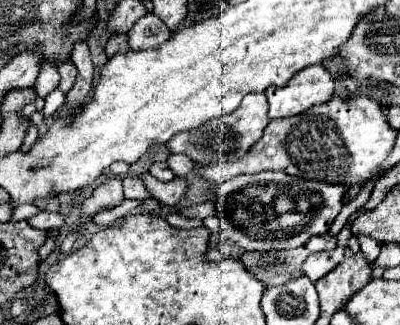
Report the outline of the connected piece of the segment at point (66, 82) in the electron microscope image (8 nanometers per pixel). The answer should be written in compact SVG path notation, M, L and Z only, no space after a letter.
M72 60L60 62L58 64L58 72L60 72L60 86L58 88L62 92L68 92L76 82L76 66L74 66L74 62Z

